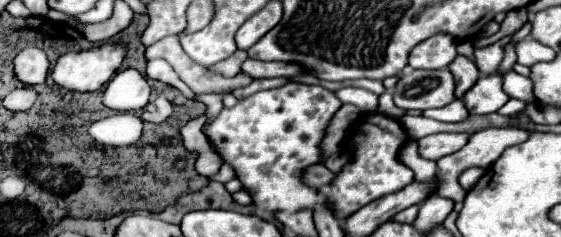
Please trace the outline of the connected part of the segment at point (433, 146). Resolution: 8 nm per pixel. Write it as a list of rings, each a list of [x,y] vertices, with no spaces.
[[[438,132],[430,134],[418,140],[420,144],[420,154],[428,160],[438,160],[446,154],[452,154],[460,150],[468,142],[470,134],[468,132]]]

